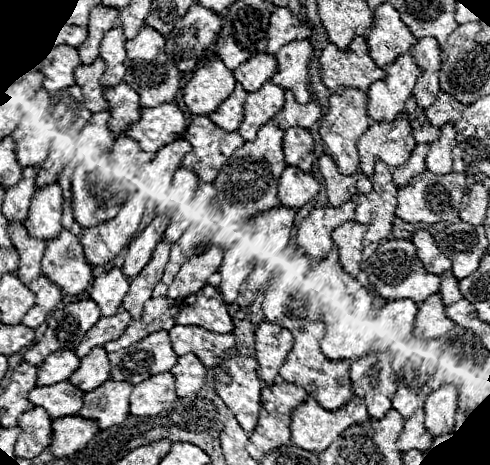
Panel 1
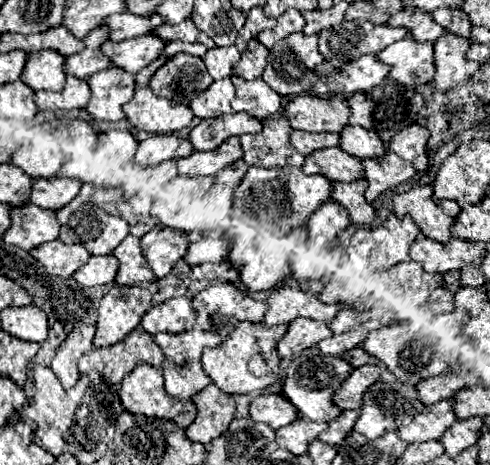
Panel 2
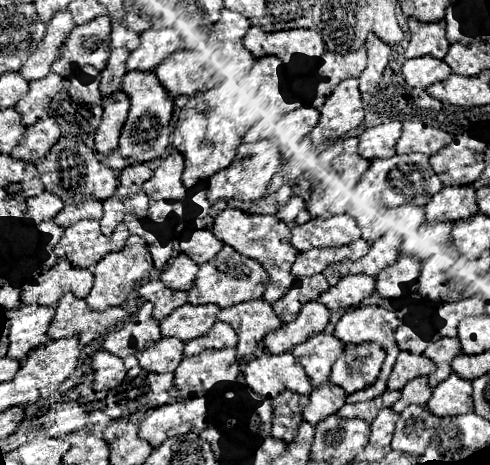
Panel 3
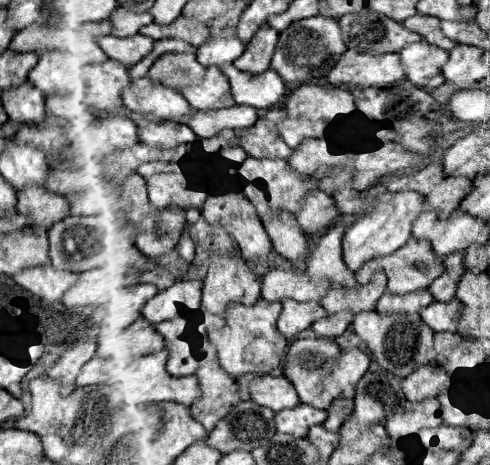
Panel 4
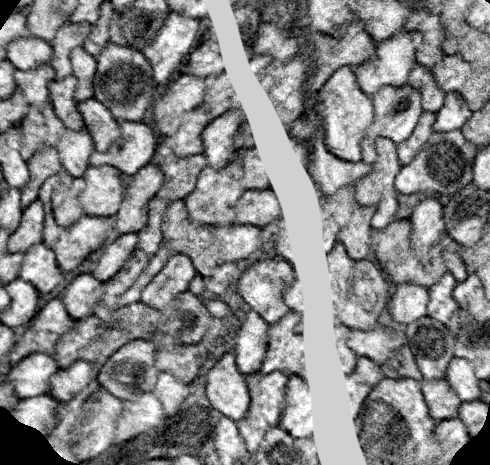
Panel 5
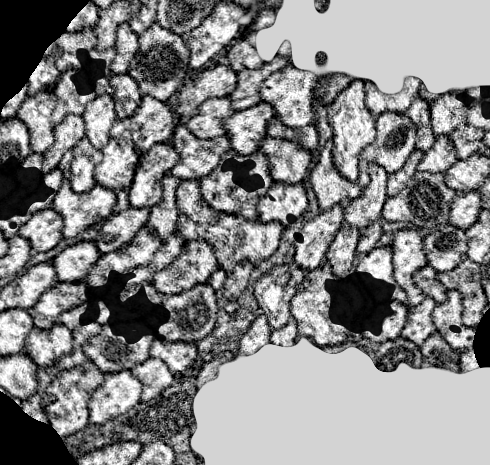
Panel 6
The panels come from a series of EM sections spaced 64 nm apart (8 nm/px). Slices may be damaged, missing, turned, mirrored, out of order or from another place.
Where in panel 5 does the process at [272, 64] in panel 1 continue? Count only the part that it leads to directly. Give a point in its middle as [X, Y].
[217, 86]

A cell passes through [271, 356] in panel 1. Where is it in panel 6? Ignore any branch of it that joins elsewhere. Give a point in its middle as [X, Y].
[255, 344]

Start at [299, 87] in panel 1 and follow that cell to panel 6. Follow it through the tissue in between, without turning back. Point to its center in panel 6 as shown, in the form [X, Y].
[289, 90]

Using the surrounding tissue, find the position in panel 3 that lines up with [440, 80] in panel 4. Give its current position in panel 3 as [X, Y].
[107, 435]

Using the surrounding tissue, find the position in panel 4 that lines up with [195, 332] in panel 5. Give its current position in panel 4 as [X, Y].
[152, 244]

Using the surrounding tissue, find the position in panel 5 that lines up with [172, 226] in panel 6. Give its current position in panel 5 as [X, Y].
[155, 247]

